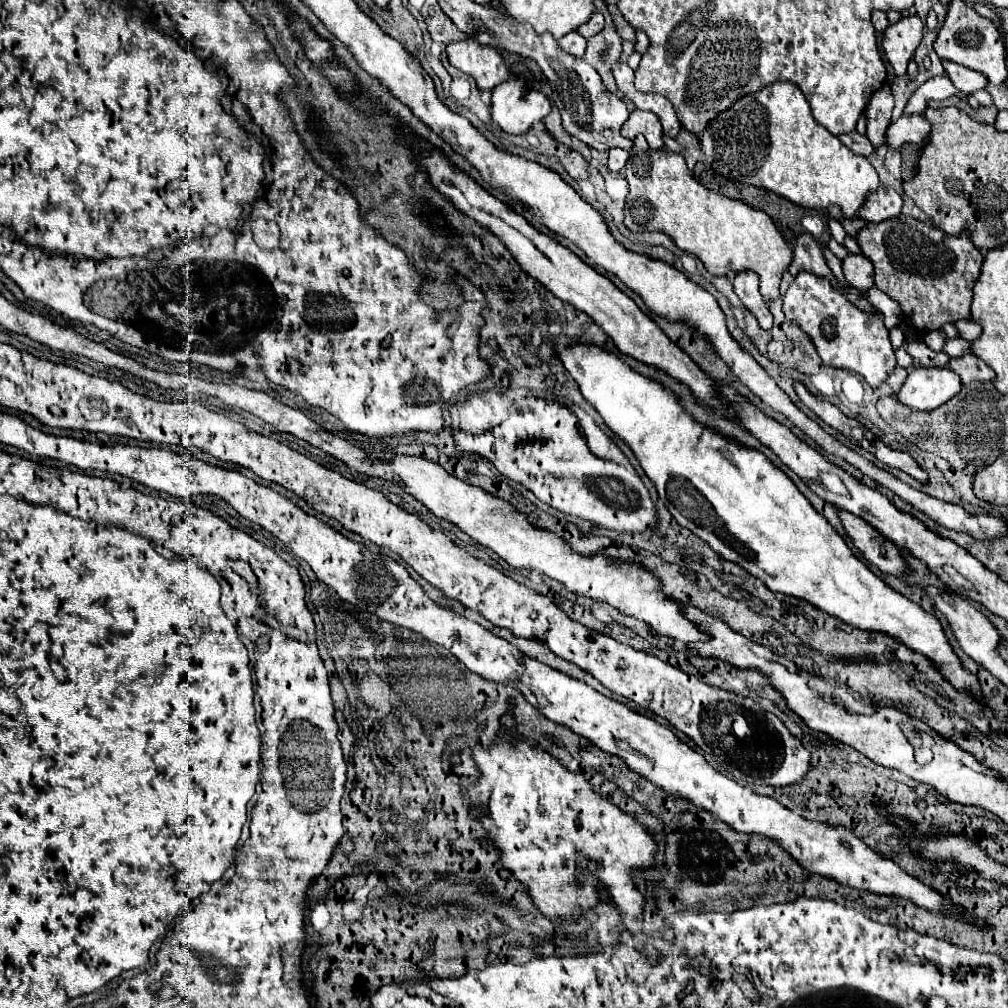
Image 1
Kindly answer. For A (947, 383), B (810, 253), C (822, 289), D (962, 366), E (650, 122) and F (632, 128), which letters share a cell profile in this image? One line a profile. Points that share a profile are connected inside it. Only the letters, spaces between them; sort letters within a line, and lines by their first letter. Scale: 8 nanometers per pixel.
A
B
C
D
E F

